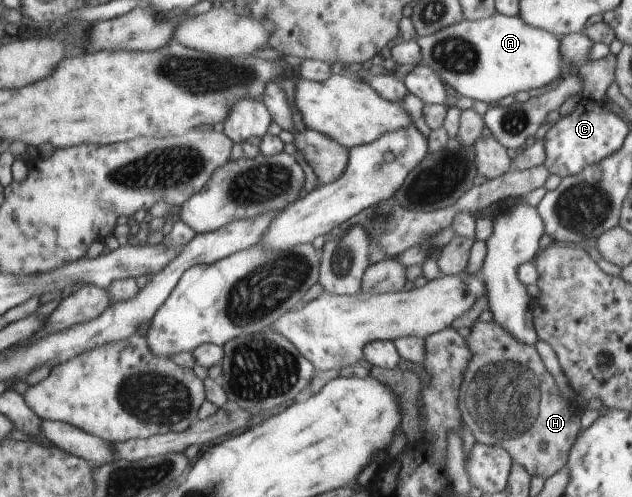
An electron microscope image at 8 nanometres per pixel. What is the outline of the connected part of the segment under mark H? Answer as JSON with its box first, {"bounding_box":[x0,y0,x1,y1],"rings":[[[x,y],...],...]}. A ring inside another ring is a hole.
{"bounding_box":[458,320,582,480],"rings":[[[477,320],[465,340],[471,358],[469,370],[462,376],[458,394],[461,420],[477,441],[484,445],[501,445],[511,455],[513,462],[524,466],[532,476],[546,480],[559,472],[566,465],[568,450],[580,433],[582,410],[562,395],[554,376],[544,367],[536,348],[516,341],[497,321]]]}

